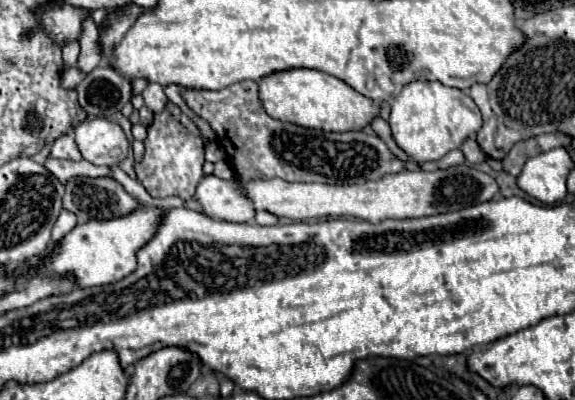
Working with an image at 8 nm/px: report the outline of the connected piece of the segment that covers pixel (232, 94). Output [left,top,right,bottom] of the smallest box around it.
[181,80,403,184]

